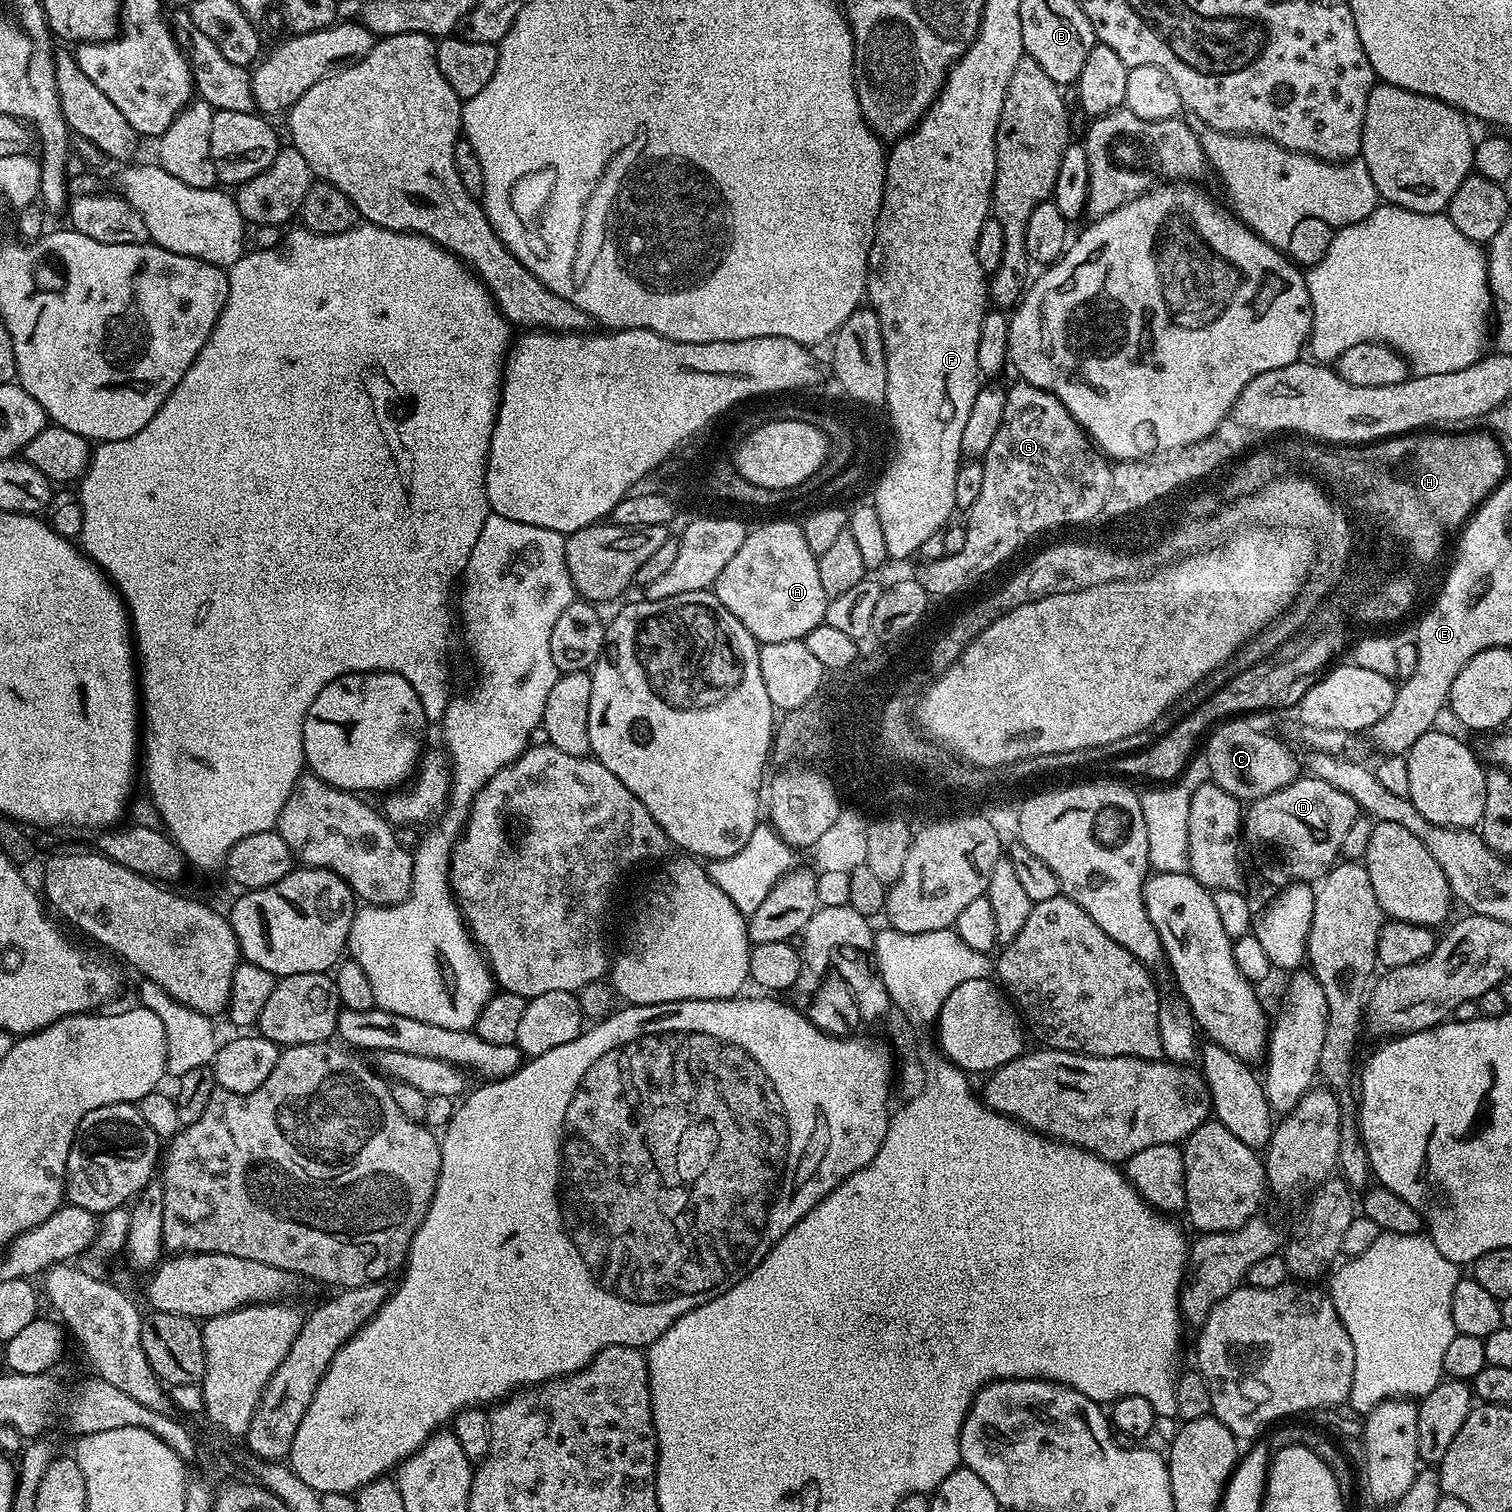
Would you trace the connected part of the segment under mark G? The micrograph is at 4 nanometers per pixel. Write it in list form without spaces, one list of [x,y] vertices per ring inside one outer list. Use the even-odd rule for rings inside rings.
[[[1015,381],[1006,390],[1006,406],[1002,423],[982,457],[984,480],[978,499],[967,511],[966,542],[962,550],[922,564],[918,579],[931,597],[952,596],[968,584],[988,575],[1002,565],[1024,542],[1058,526],[1082,524],[1103,515],[1110,494],[1112,466],[1102,452],[1089,440],[1061,400],[1033,384]]]

